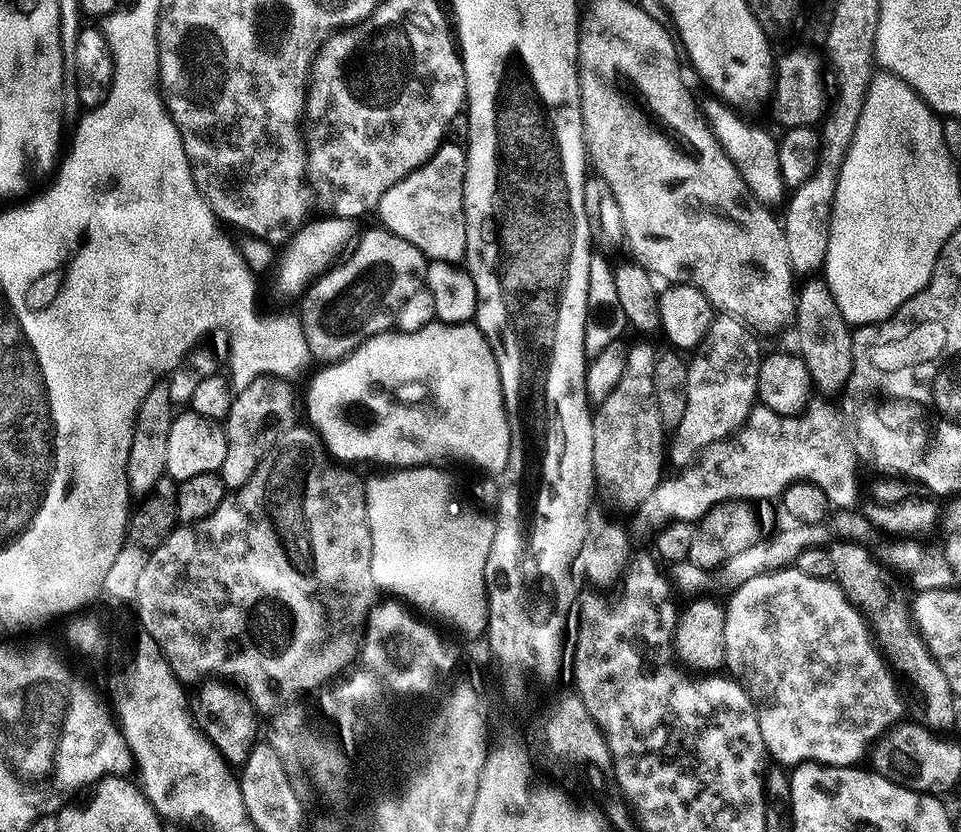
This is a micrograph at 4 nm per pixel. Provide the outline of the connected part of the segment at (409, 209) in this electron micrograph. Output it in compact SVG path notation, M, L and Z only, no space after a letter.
M445 142L440 145L444 150L441 152L438 150L440 156L433 154L436 157L434 160L432 157L429 159L432 164L426 161L428 168L418 166L414 169L414 176L412 173L406 174L398 182L394 182L394 186L390 186L390 190L386 190L386 194L382 194L381 200L384 201L384 208L377 206L374 210L375 215L378 216L384 212L384 216L379 219L379 223L383 224L386 220L388 223L383 225L383 229L386 232L391 232L396 228L394 235L398 238L404 239L408 236L406 242L410 246L416 247L418 251L425 257L428 252L432 252L429 261L434 262L438 256L444 256L441 261L442 264L451 264L453 266L459 265L460 261L456 259L459 256L461 260L464 260L464 251L466 250L466 222L464 221L464 179L466 178L466 166L468 165L468 153L463 143L453 144L452 142Z

